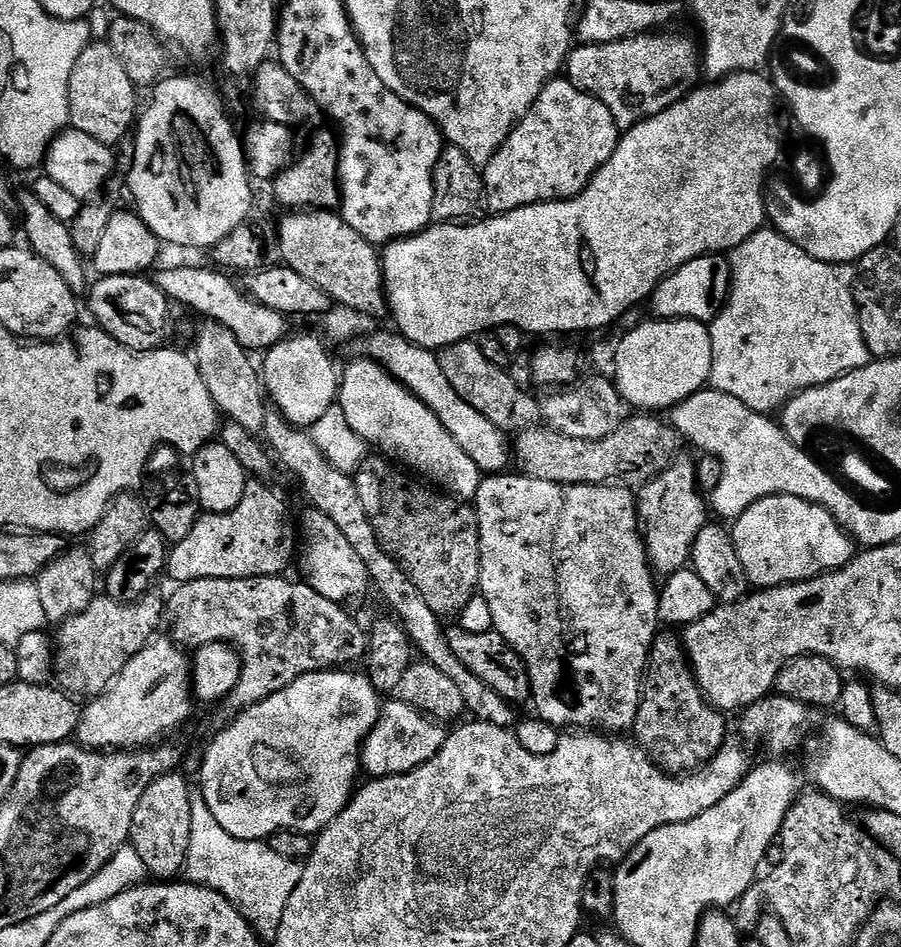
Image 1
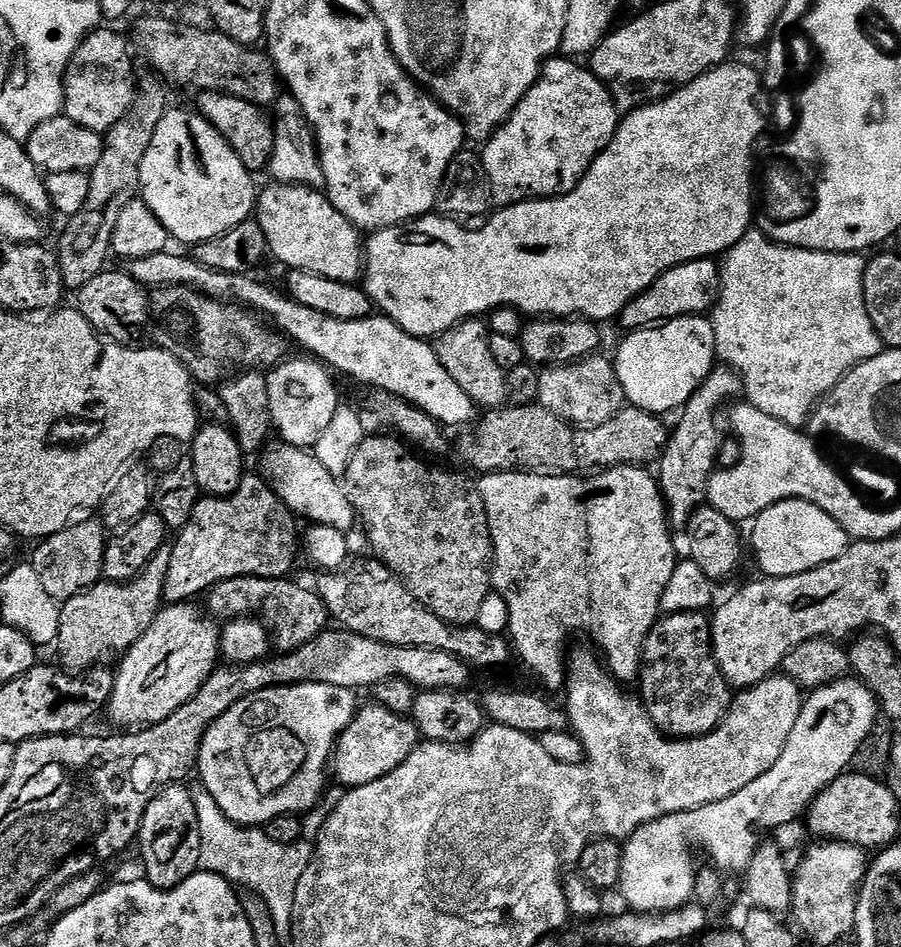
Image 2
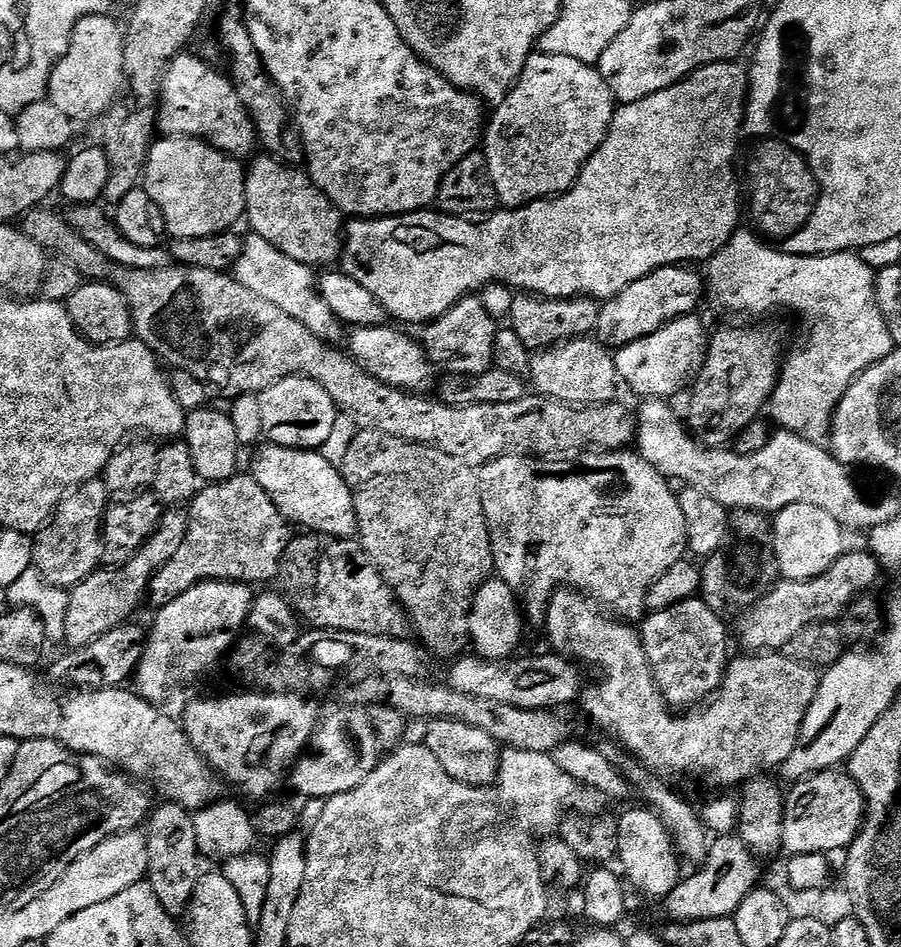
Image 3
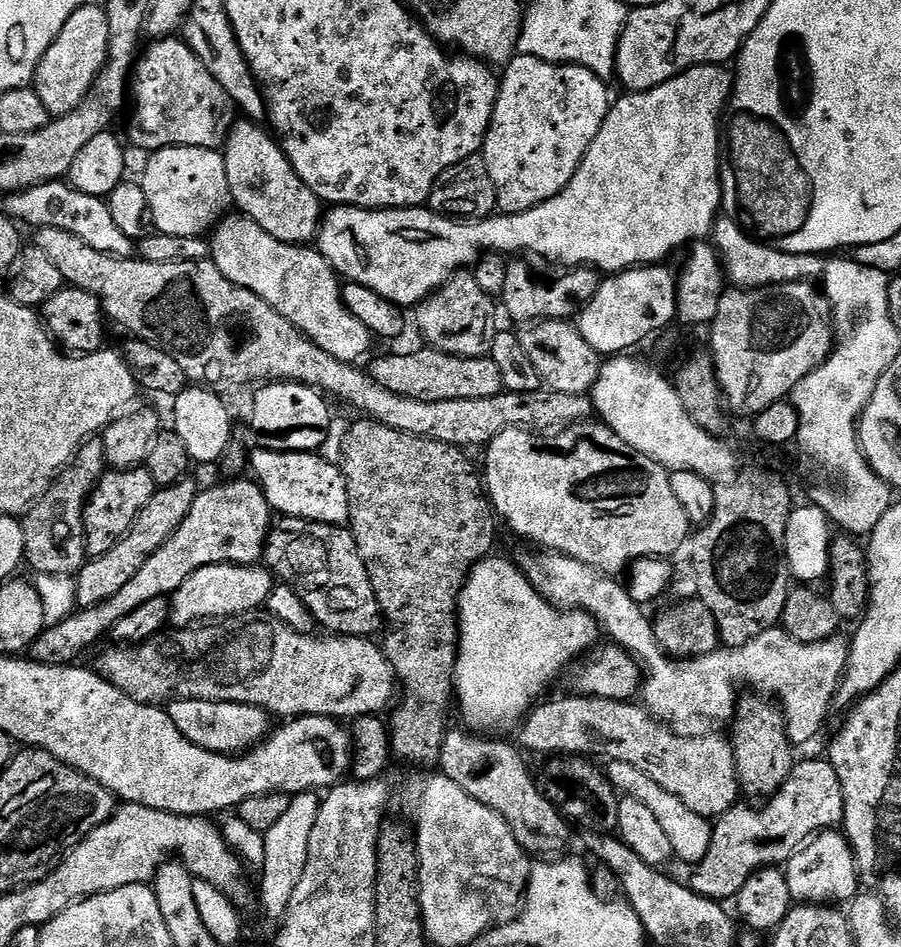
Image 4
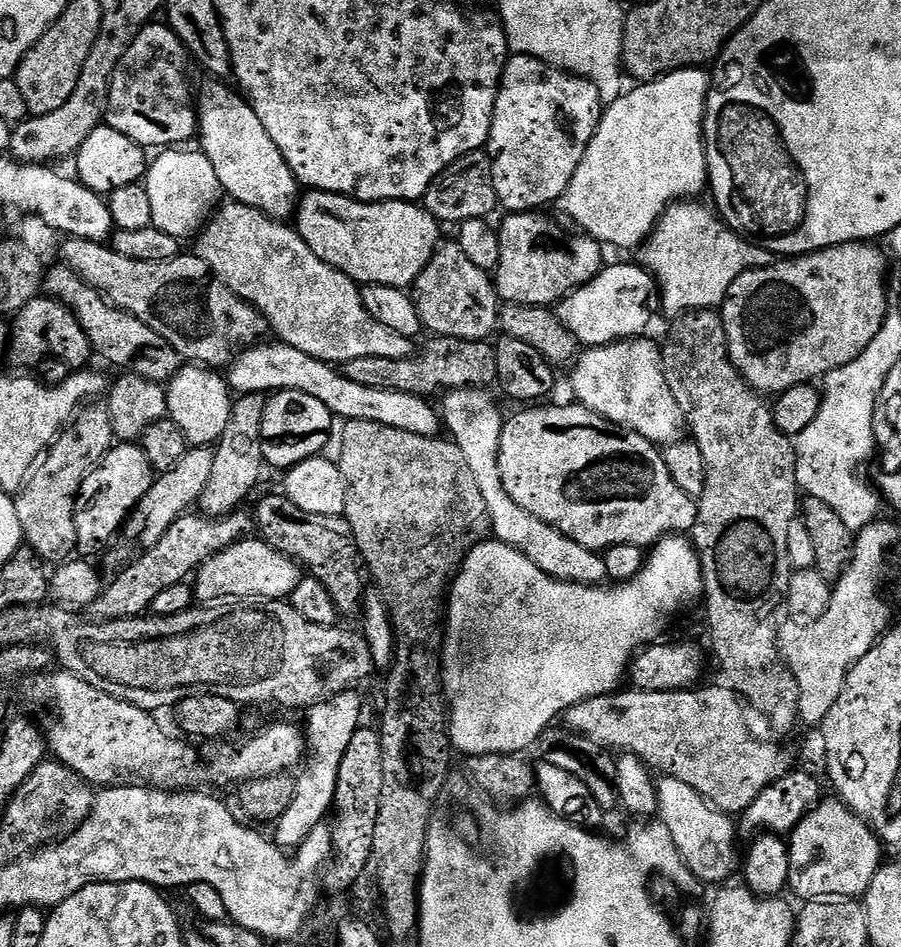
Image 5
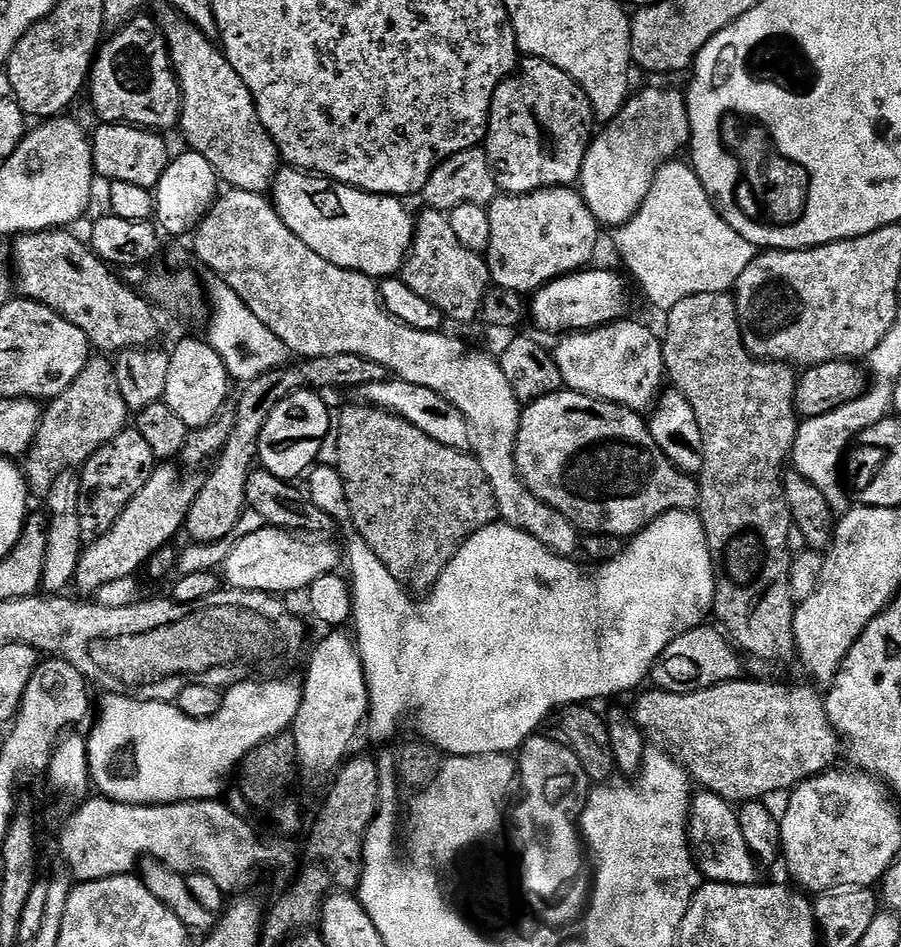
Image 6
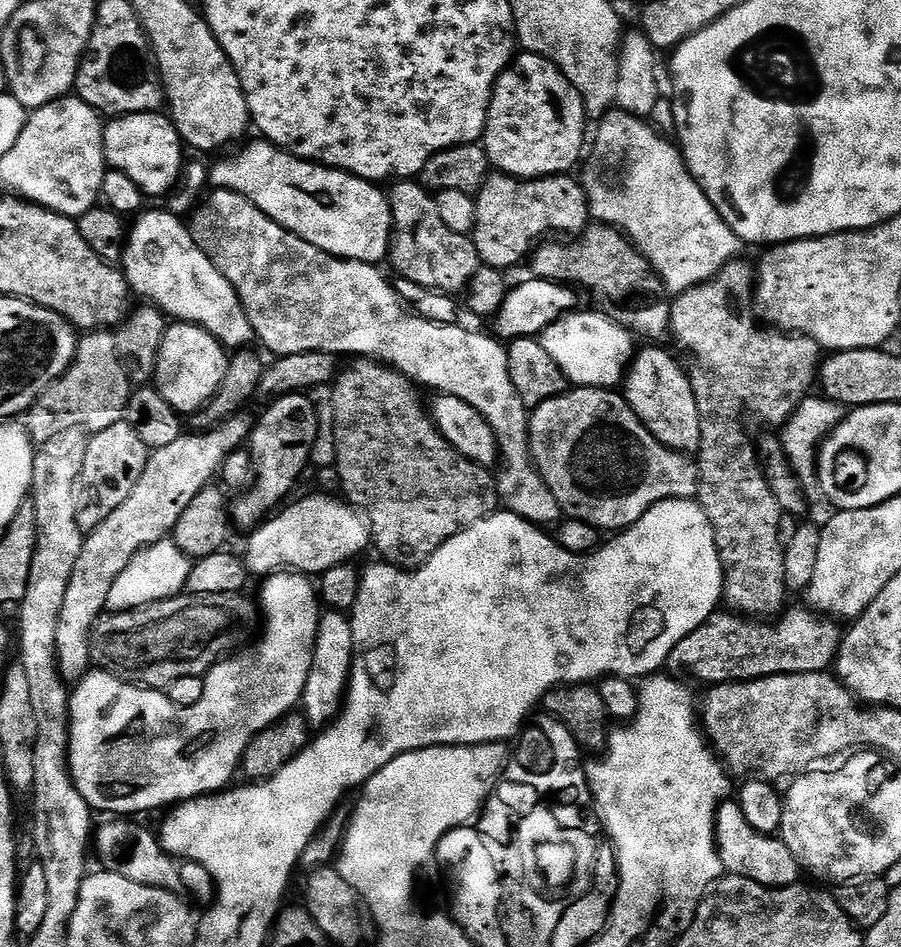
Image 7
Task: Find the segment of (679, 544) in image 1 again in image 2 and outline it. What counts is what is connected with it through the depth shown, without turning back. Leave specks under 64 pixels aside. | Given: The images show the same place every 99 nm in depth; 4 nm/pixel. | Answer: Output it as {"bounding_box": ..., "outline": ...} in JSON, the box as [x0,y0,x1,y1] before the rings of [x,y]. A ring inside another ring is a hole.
{"bounding_box":[658,366,741,529],"outline":[[[727,366],[713,367],[712,373],[704,379],[704,384],[688,399],[679,413],[680,425],[671,429],[664,454],[658,461],[658,483],[668,508],[668,519],[673,529],[687,529],[691,518],[699,508],[705,507],[708,498],[708,484],[713,472],[717,471],[719,448],[726,439],[720,433],[720,420],[716,411],[723,404],[731,405],[741,395],[740,377]]]}

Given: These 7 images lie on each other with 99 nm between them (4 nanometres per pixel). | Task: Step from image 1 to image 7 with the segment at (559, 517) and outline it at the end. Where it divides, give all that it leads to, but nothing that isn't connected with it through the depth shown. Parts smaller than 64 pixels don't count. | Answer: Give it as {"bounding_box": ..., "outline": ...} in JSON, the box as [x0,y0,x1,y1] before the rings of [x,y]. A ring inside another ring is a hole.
{"bounding_box":[528,387,700,534],"outline":[[[573,387],[558,398],[550,398],[531,409],[528,437],[532,461],[550,486],[565,517],[581,520],[604,534],[619,534],[646,510],[663,500],[690,500],[700,494],[700,466],[691,455],[667,448],[636,416],[619,391],[606,388]]]}

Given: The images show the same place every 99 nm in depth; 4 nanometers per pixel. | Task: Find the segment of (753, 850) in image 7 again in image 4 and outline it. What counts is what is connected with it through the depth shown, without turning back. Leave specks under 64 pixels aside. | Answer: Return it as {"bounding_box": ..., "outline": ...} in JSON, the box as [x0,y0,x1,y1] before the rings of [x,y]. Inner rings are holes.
{"bounding_box":[606,760,713,866],"outline":[[[608,760],[606,766],[608,766],[608,768],[606,767],[608,781],[617,793],[633,796],[638,798],[644,806],[650,806],[654,818],[658,821],[658,826],[662,826],[662,831],[666,833],[666,838],[670,841],[672,855],[677,861],[680,859],[684,864],[695,866],[702,858],[706,858],[706,850],[710,850],[712,841],[713,821],[709,817],[699,816],[694,810],[690,810],[686,806],[686,802],[682,802],[682,798],[678,798],[664,790],[662,786],[658,786],[654,782],[654,778],[650,778],[650,774],[642,774],[642,770],[630,766],[630,762]]]}

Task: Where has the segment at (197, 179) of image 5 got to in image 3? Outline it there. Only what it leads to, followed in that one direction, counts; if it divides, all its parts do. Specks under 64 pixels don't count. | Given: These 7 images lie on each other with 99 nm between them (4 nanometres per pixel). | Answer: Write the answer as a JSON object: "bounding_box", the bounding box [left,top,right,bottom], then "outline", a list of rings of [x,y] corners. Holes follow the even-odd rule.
{"bounding_box":[143,136,245,239],"outline":[[[190,136],[157,139],[149,147],[143,168],[143,187],[162,210],[167,231],[175,239],[227,232],[239,216],[241,219],[245,215],[245,169],[233,157],[217,152],[203,140],[194,140]]]}

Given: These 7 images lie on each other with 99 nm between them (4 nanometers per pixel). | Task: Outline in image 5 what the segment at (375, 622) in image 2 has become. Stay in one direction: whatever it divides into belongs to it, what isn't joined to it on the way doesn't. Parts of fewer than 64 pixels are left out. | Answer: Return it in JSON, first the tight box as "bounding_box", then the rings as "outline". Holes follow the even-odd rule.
{"bounding_box":[254,494,366,614],"outline":[[[278,494],[264,496],[257,502],[254,524],[259,539],[296,561],[307,575],[313,576],[322,586],[326,586],[326,590],[330,590],[330,598],[334,598],[334,606],[341,614],[361,611],[366,596],[366,569],[360,559],[354,530],[350,530],[350,522],[345,516],[305,513],[286,495]]]}

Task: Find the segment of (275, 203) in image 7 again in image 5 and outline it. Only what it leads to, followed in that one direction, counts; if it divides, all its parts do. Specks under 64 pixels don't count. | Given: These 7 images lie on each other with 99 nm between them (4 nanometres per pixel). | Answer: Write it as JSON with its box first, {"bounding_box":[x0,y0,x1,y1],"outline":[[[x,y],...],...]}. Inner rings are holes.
{"bounding_box":[294,190,442,289],"outline":[[[308,190],[301,195],[294,213],[294,227],[300,237],[330,266],[345,272],[351,280],[363,286],[381,284],[395,288],[411,289],[430,258],[442,243],[442,225],[419,203],[406,200],[386,200],[379,204],[365,204],[362,200],[352,200],[333,192]]]}

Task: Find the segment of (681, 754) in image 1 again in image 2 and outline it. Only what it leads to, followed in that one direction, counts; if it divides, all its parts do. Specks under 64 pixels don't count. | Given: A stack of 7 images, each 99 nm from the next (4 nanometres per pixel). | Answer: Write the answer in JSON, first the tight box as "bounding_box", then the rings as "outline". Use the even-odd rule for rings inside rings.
{"bounding_box":[638,612,734,740],"outline":[[[703,612],[661,615],[644,643],[644,662],[638,684],[644,687],[642,699],[648,716],[665,736],[673,740],[693,740],[695,736],[713,732],[732,708],[734,689],[722,674],[712,649],[711,619]]]}

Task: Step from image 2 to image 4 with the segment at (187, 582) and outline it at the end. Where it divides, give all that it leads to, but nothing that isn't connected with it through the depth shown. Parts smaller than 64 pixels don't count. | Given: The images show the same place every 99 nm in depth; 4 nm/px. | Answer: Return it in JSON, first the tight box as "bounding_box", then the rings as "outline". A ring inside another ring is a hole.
{"bounding_box":[31,478,274,665],"outline":[[[232,478],[224,482],[228,484],[216,484],[213,488],[206,489],[205,492],[204,489],[197,491],[194,506],[190,506],[190,514],[186,514],[182,526],[178,526],[178,530],[174,530],[172,537],[157,552],[150,554],[150,558],[146,558],[146,566],[142,566],[142,570],[138,570],[138,574],[134,574],[134,578],[130,578],[130,582],[126,582],[126,586],[122,586],[122,590],[118,590],[118,594],[114,594],[112,598],[106,598],[106,602],[93,608],[80,608],[71,616],[67,616],[61,624],[45,627],[41,636],[32,643],[31,659],[38,664],[75,665],[79,661],[76,659],[91,644],[98,643],[103,636],[107,637],[113,626],[122,618],[126,618],[126,614],[138,610],[138,606],[150,602],[150,598],[171,597],[172,593],[177,592],[182,586],[182,582],[186,582],[186,578],[190,578],[190,574],[202,570],[202,566],[214,566],[215,564],[259,565],[264,555],[264,544],[268,540],[268,530],[272,527],[274,511],[268,504],[266,494],[259,483],[252,478],[249,478],[250,480],[244,479]]]}

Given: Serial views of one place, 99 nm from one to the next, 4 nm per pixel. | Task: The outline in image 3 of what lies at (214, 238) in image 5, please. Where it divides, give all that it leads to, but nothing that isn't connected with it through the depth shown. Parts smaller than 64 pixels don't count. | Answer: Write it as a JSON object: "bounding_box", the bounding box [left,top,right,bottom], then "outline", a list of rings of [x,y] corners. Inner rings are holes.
{"bounding_box":[234,234,342,342],"outline":[[[255,234],[249,237],[244,240],[242,254],[234,269],[236,280],[242,282],[246,290],[254,290],[254,294],[266,298],[266,302],[274,302],[278,310],[286,310],[286,314],[302,322],[302,326],[306,326],[310,334],[325,342],[336,342],[342,331],[342,325],[336,313],[323,298],[318,287],[317,273],[312,273],[315,272],[313,265],[303,264],[290,258],[288,254],[282,254],[282,250],[266,242],[266,238]]]}

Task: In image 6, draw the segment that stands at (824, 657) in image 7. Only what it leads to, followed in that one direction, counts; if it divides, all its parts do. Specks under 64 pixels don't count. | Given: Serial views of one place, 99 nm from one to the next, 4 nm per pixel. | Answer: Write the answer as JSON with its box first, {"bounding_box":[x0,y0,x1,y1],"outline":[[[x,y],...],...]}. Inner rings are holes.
{"bounding_box":[650,626,745,694],"outline":[[[701,626],[674,638],[654,662],[650,680],[659,691],[690,694],[706,690],[715,684],[725,684],[745,675],[741,653],[730,643],[729,637],[719,627]]]}

